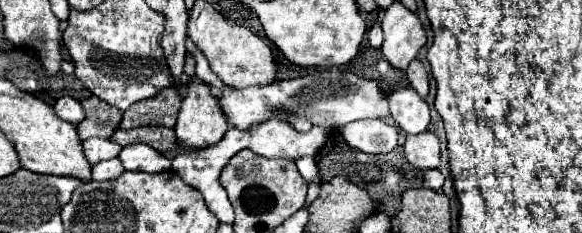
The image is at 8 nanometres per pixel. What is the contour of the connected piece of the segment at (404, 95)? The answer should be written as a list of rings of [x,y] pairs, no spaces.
[[[399,89],[389,95],[389,107],[391,115],[397,121],[397,125],[405,133],[423,133],[429,125],[429,107],[427,103],[411,89]]]

